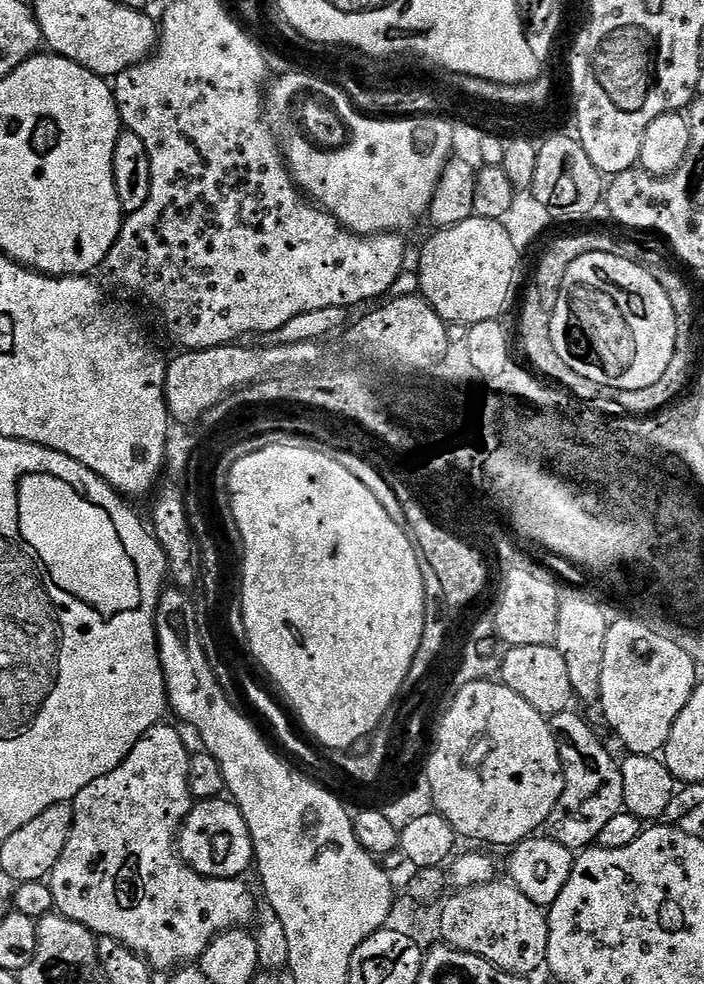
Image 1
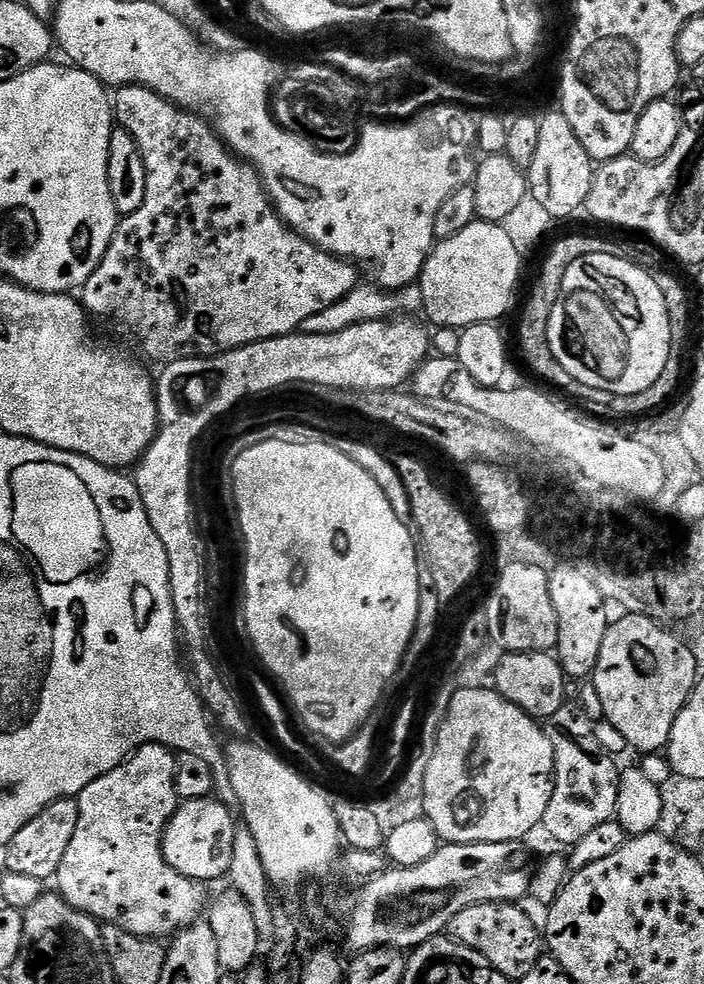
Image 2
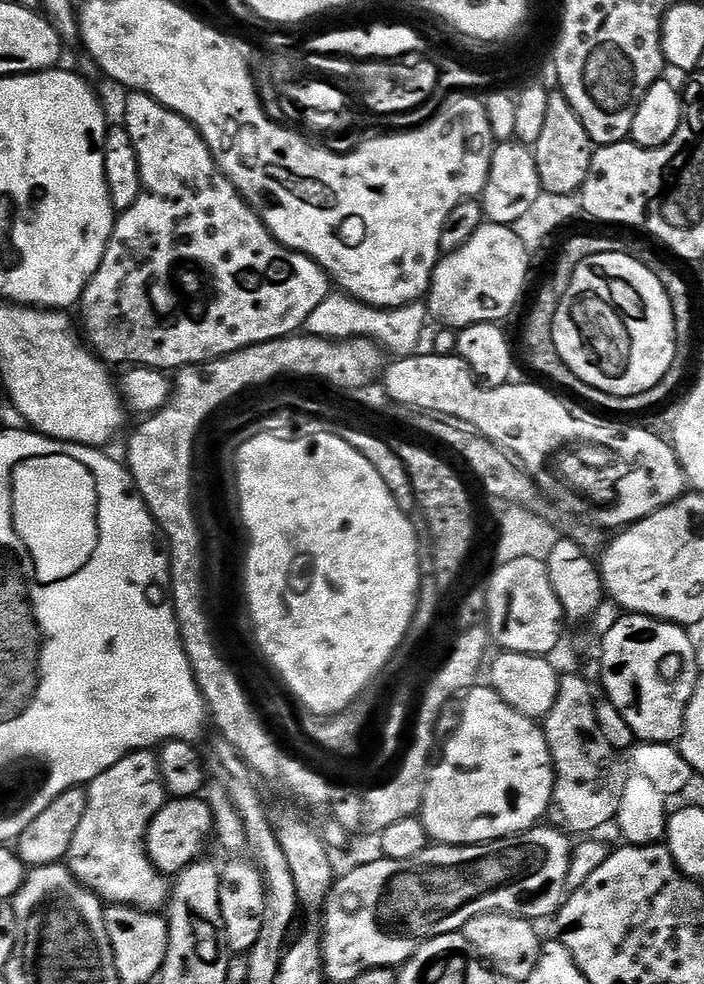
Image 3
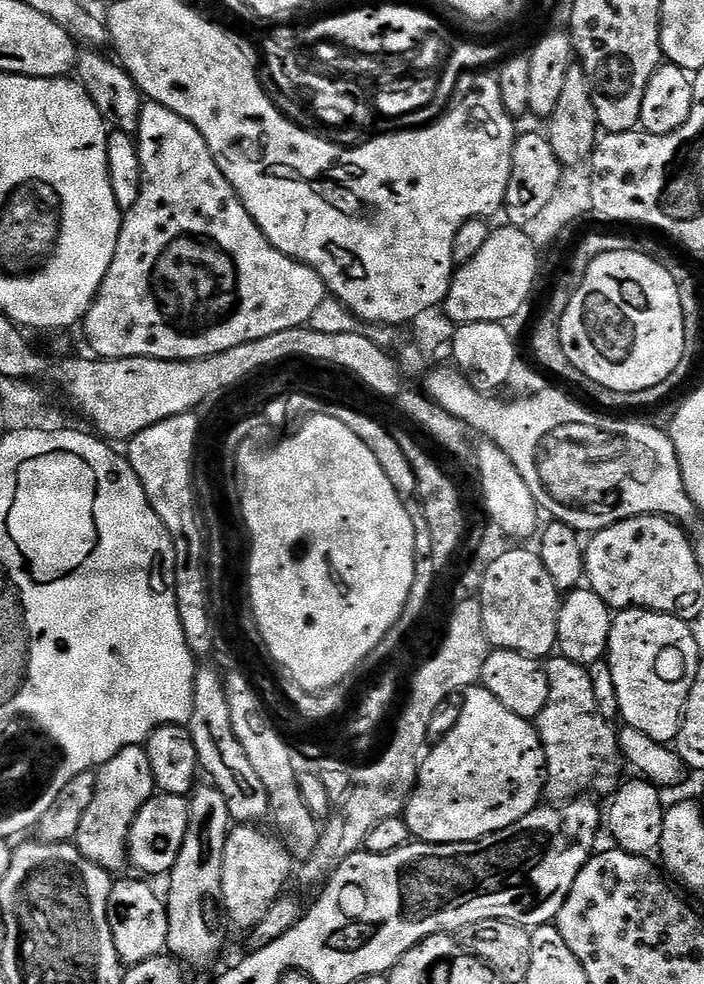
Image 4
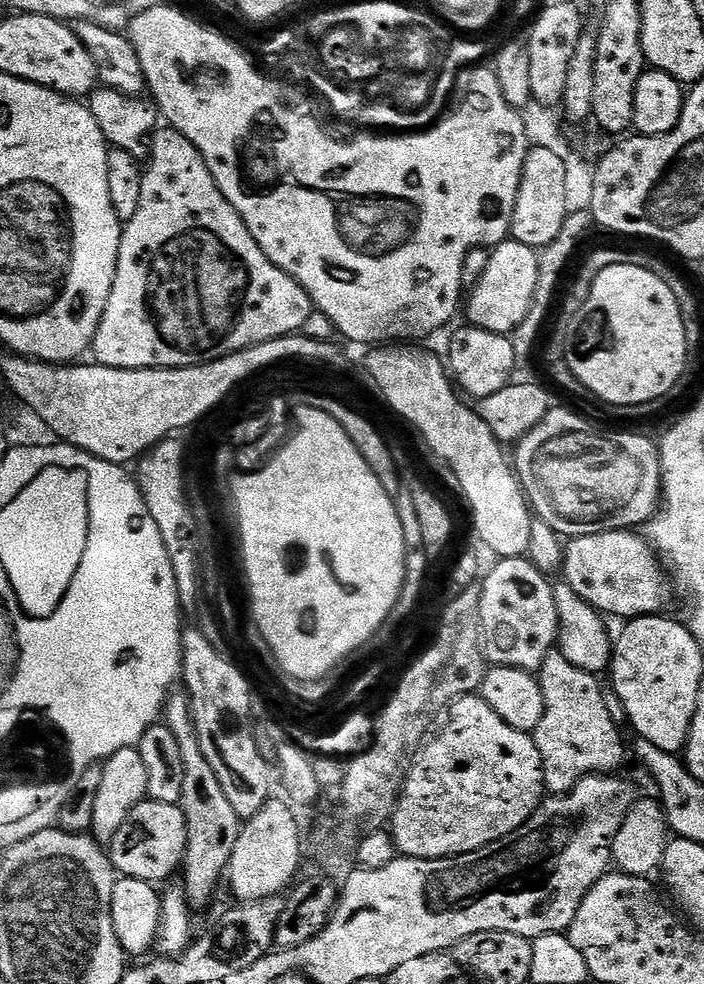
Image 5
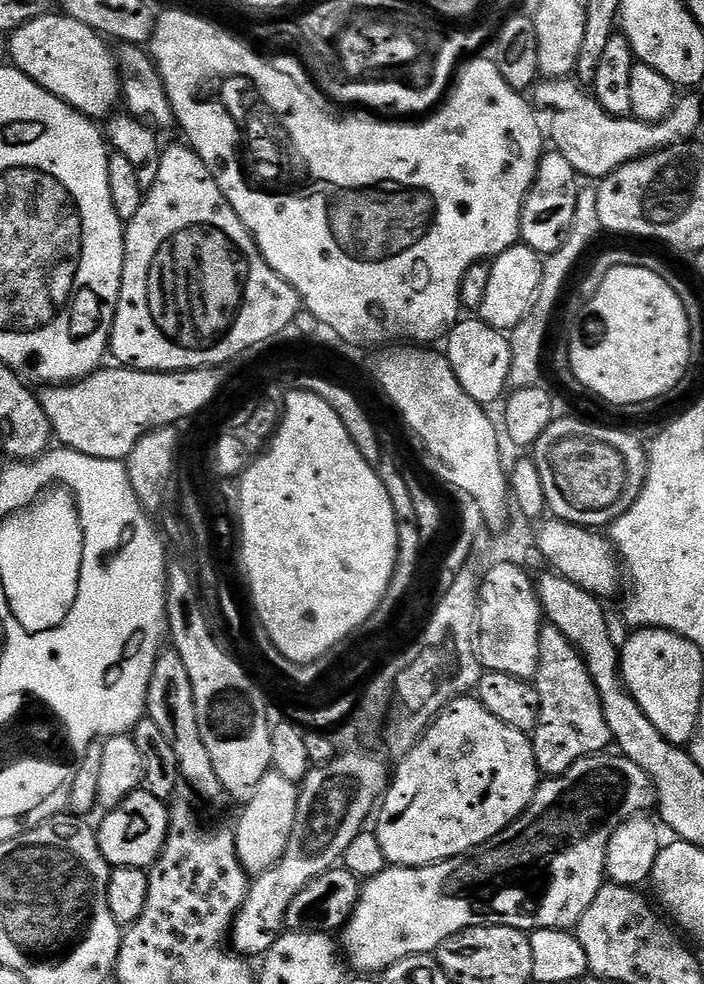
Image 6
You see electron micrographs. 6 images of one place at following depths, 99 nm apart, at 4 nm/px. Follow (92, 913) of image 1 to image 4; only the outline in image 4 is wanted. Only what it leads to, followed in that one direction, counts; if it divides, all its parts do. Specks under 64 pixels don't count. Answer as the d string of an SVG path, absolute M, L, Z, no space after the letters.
M143 747L123 748L110 762L101 765L96 772L94 802L78 826L75 846L90 862L109 874L120 874L129 863L128 839L134 826L134 818L142 811L156 792L154 774L150 774L150 758Z

